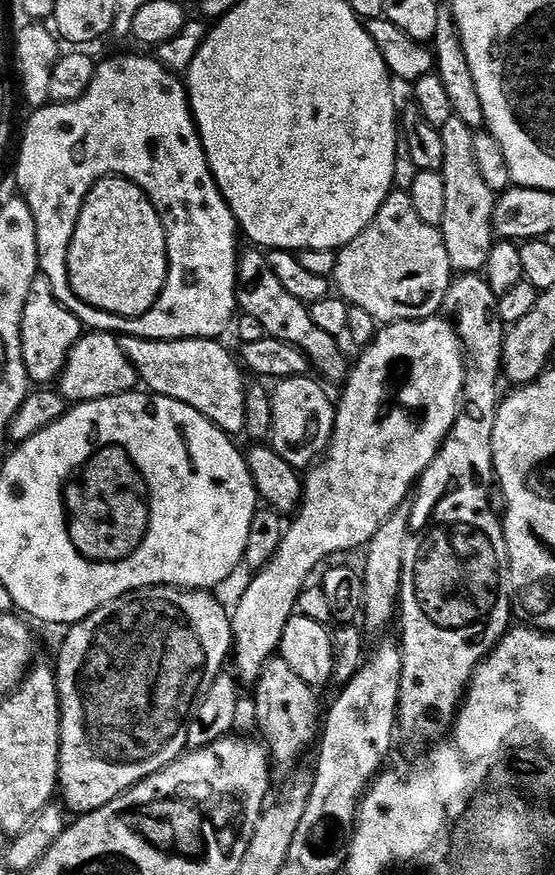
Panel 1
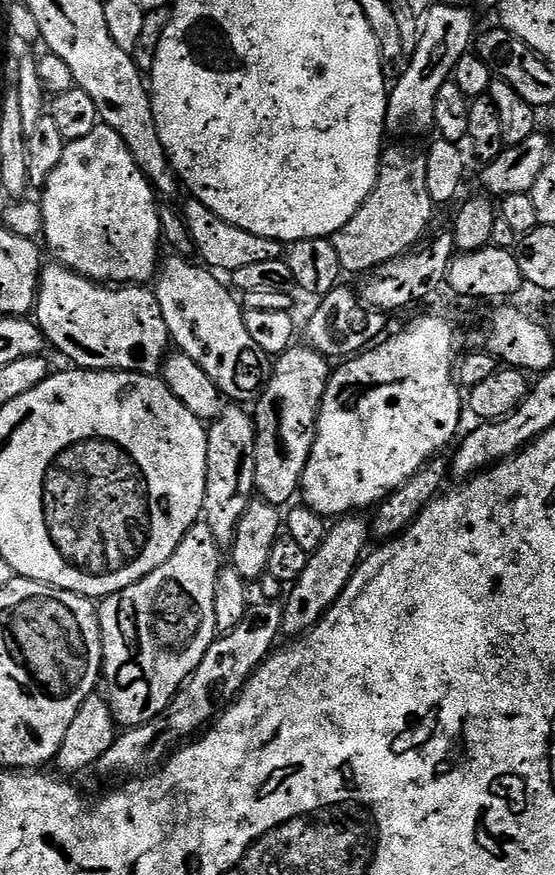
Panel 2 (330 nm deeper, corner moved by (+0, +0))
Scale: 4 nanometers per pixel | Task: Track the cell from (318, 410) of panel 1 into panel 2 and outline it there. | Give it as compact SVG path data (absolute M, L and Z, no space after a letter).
M172 256L159 265L154 280L156 301L162 310L171 343L194 358L225 397L233 396L236 402L255 401L268 383L269 361L254 338L250 338L244 321L245 309L240 308L239 302L228 293L227 286L220 281L223 279L207 267L196 264Z

